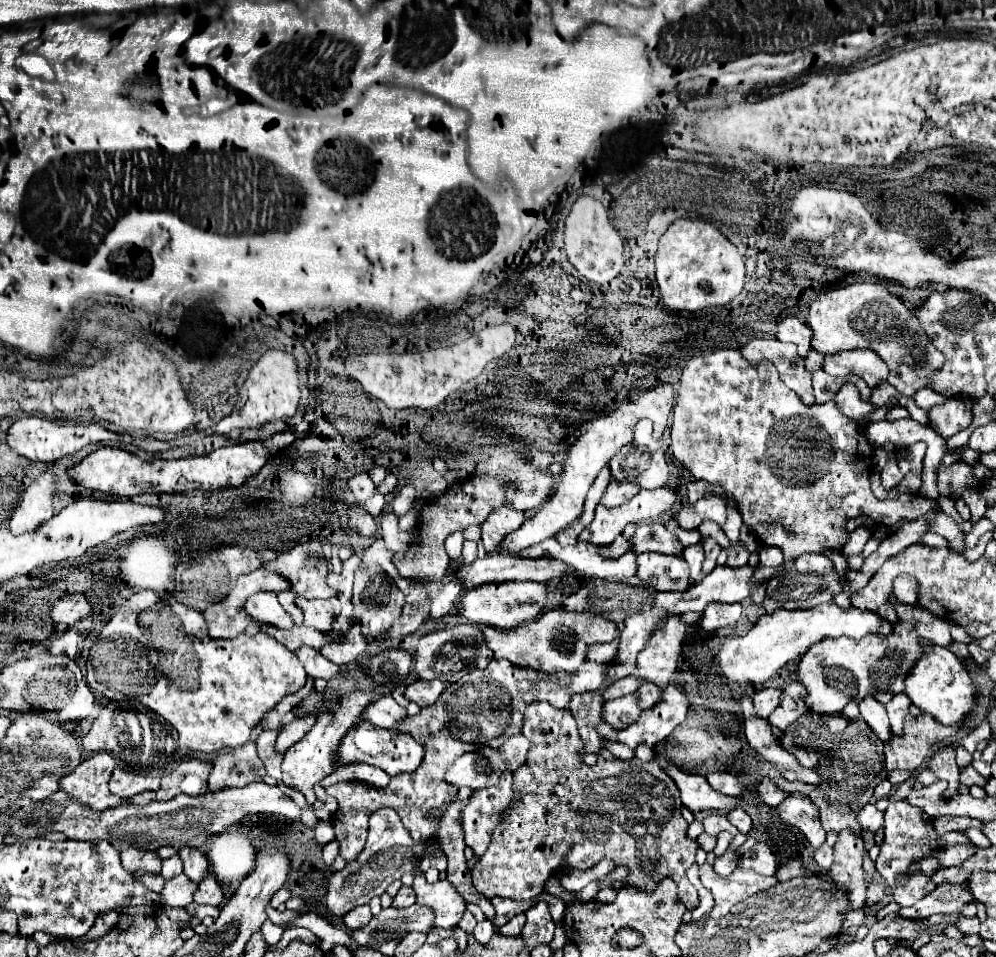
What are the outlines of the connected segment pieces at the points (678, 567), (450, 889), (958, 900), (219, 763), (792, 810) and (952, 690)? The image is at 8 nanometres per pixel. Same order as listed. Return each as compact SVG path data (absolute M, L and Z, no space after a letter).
M643 552L637 556L637 576L657 590L687 590L689 568L681 556Z
M419 876L413 884L413 890L417 892L417 904L435 910L435 926L443 928L457 926L457 922L465 912L467 902L448 880L429 884L425 882L423 876Z
M941 884L935 892L927 892L921 902L909 908L901 908L899 914L907 918L925 918L933 914L953 914L961 912L965 904L973 902L971 890L961 890L961 884Z
M249 742L215 758L215 766L209 776L209 790L221 790L229 786L241 788L249 782L259 782L265 774L267 772L257 756L257 748Z
M791 794L777 808L773 808L773 812L784 823L797 826L807 836L807 840L811 842L813 848L819 848L825 842L827 832L821 826L819 808L807 796Z
M931 644L905 678L905 694L921 710L937 718L941 724L957 724L967 720L975 710L975 684L961 660L943 646Z

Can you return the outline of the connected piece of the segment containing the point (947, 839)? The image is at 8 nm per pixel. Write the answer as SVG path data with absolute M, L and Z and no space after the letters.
M958 831L948 832L947 835L941 836L937 839L939 845L951 845L951 844L968 844L971 843L969 838L963 836Z

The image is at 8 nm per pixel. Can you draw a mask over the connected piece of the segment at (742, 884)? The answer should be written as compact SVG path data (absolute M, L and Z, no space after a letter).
M703 864L699 866L699 874L701 874L701 884L715 898L715 906L707 914L707 918L723 918L731 910L731 906L777 884L773 876L761 876L755 874L753 870L743 870L743 868L735 868L727 878L721 878L719 874L715 874L711 864Z

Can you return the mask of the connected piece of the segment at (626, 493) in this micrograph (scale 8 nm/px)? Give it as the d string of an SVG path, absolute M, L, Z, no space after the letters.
M611 480L603 498L601 498L601 504L607 506L607 508L613 508L613 506L619 506L623 504L625 500L631 500L641 488L637 484L631 484L631 482L615 482Z

